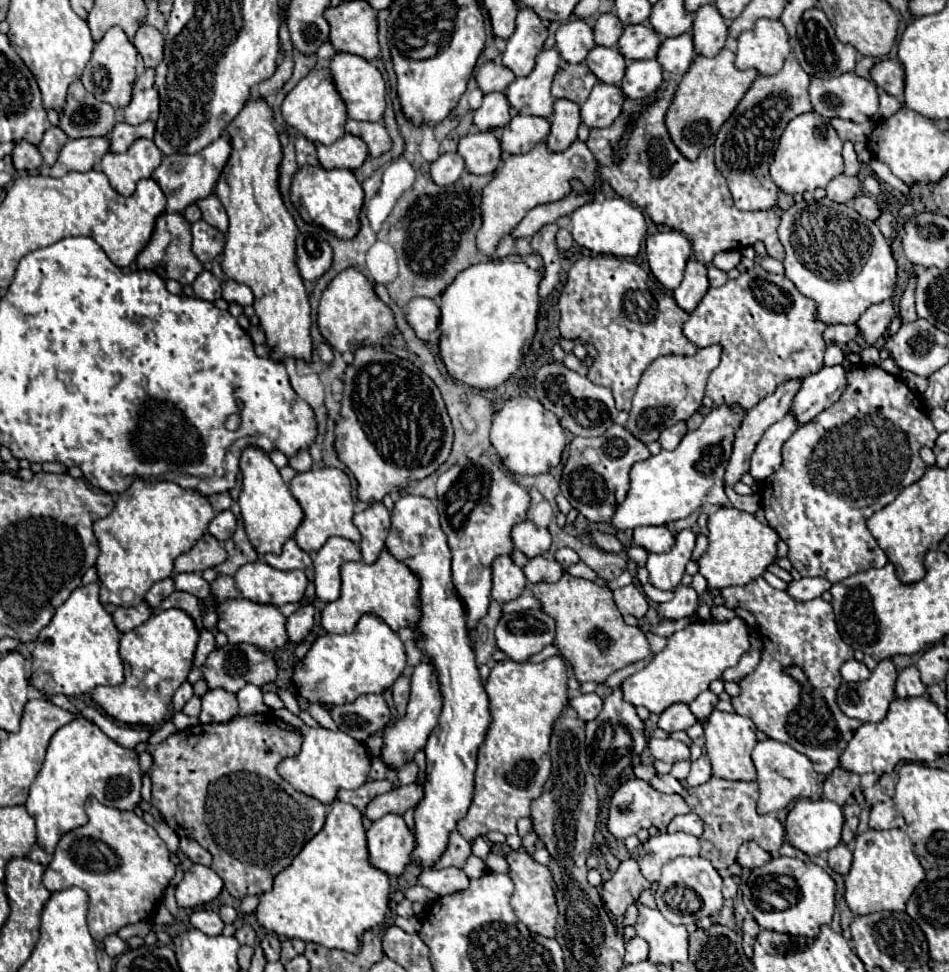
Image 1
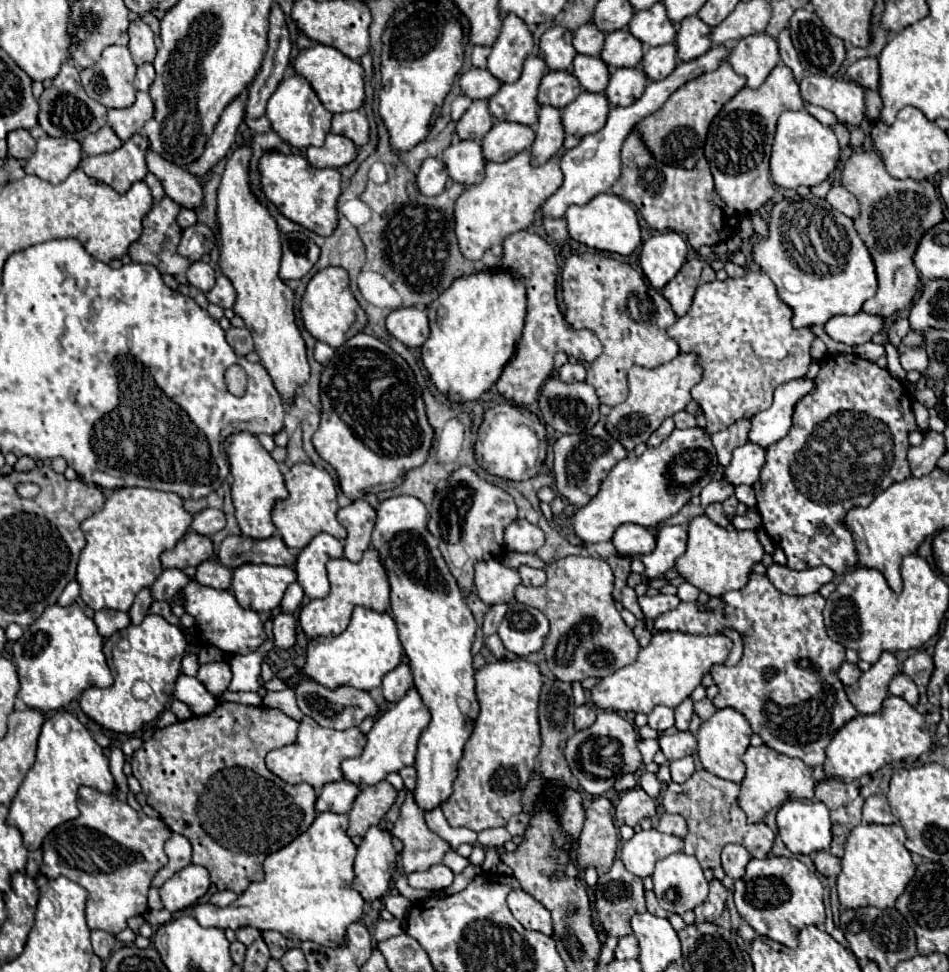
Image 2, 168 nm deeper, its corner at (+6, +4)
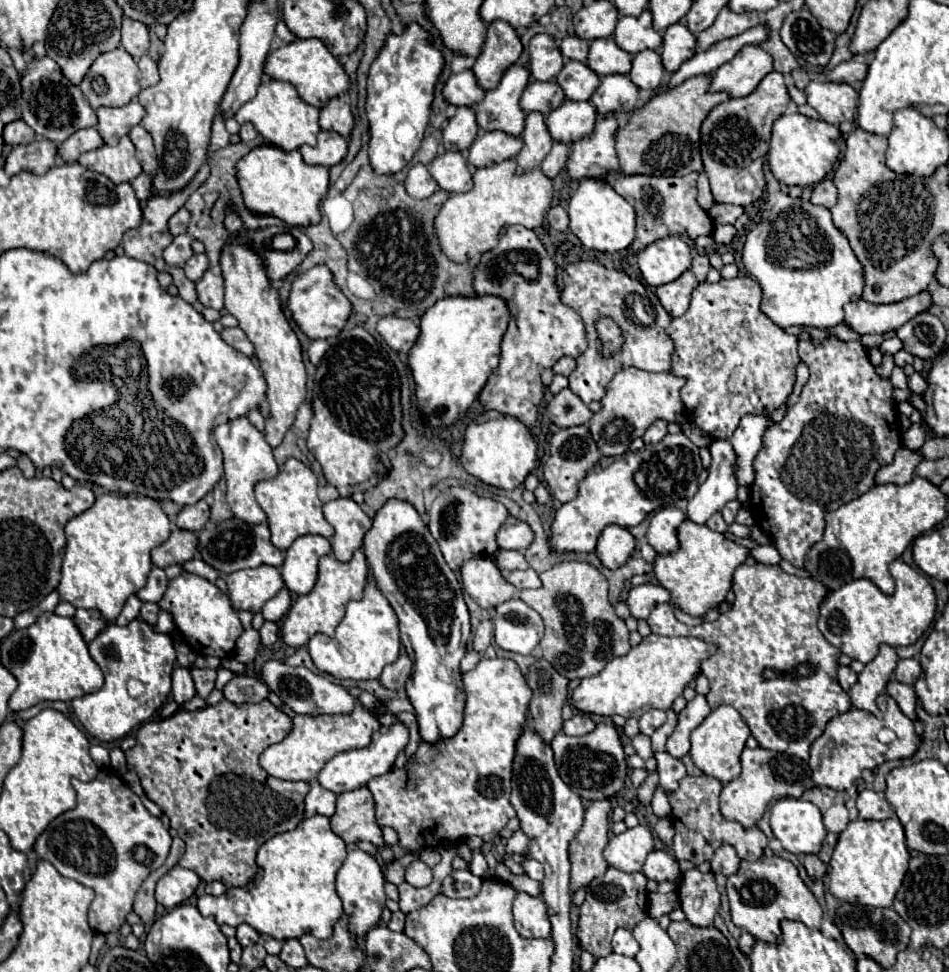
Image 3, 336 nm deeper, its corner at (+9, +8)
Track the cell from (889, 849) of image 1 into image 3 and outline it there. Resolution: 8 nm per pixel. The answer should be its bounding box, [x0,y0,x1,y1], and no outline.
[829,815,909,907]

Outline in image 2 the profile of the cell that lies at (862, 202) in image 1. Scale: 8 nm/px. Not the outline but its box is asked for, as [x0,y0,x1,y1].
[826,183,858,217]

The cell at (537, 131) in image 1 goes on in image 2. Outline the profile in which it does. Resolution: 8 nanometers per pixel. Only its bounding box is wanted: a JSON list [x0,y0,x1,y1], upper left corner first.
[482,123,534,163]

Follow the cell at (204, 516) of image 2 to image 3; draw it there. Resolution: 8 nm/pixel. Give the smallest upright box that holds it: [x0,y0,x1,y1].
[177,499,209,533]

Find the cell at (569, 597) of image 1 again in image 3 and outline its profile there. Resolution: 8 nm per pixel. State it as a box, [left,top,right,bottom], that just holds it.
[519,561,631,679]

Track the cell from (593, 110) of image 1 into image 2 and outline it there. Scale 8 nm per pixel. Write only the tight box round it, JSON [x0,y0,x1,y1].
[560,91,610,137]

